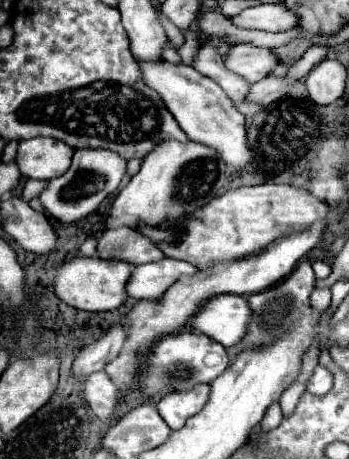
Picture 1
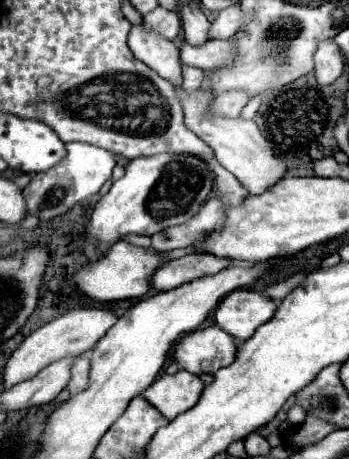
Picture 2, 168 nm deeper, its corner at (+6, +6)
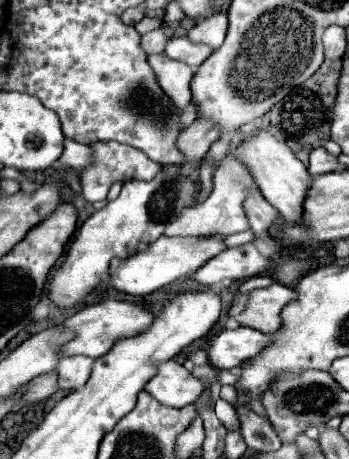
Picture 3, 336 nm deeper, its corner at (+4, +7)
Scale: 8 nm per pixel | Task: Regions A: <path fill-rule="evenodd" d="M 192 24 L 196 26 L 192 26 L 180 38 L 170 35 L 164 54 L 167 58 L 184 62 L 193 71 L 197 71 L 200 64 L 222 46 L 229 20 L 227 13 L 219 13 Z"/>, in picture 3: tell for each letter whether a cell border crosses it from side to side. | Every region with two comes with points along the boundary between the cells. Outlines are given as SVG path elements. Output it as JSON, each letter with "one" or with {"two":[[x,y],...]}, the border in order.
{"A":{"two":[[182,35],[194,43],[204,43],[212,51]]}}

